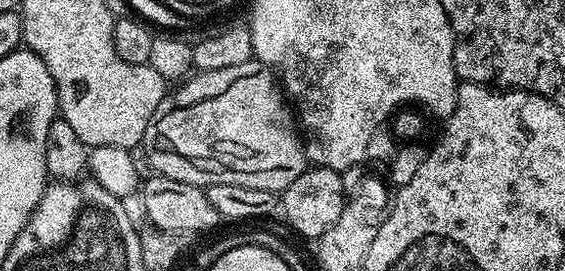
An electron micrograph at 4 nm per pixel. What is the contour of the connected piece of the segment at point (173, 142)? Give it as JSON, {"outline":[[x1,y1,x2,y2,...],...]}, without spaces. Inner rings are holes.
{"outline":[[252,59,225,70,198,72,175,88,178,88,175,92,174,89,167,91,160,106,156,106,156,114,152,114,142,135,141,151,146,151,146,160,157,175,199,186,231,184,280,194,306,172,306,149,295,117,274,69,267,64]]}

